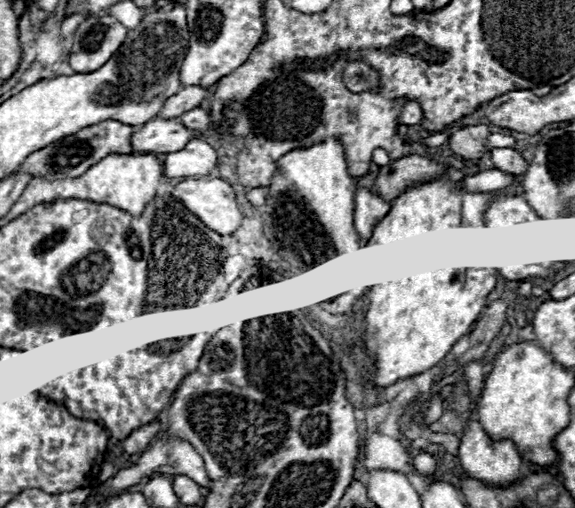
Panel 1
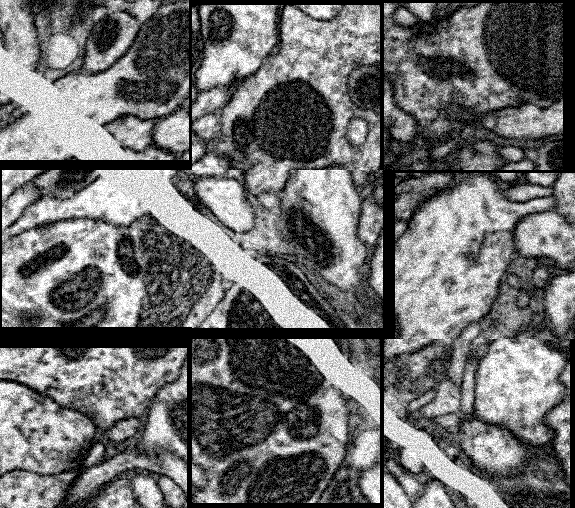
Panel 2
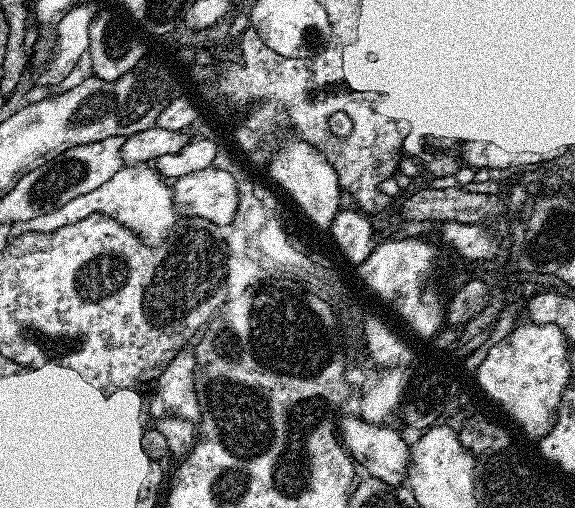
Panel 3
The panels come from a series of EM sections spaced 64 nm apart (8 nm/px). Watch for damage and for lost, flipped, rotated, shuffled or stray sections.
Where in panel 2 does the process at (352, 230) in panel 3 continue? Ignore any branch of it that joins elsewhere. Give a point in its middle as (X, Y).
(374, 218)

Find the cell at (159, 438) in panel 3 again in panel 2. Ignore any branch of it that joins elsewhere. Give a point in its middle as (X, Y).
(146, 492)

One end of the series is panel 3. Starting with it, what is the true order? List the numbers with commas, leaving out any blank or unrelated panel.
3, 1, 2

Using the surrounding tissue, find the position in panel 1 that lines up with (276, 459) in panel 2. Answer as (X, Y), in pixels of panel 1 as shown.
(293, 466)

